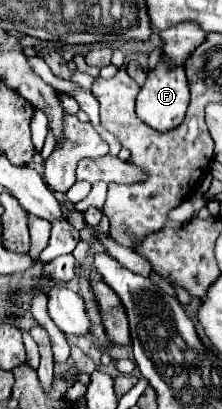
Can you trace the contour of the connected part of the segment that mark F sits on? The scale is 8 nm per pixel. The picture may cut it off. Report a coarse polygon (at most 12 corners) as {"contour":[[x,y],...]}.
{"contour":[[159,62],[137,96],[137,116],[159,132],[189,106],[185,70]]}

